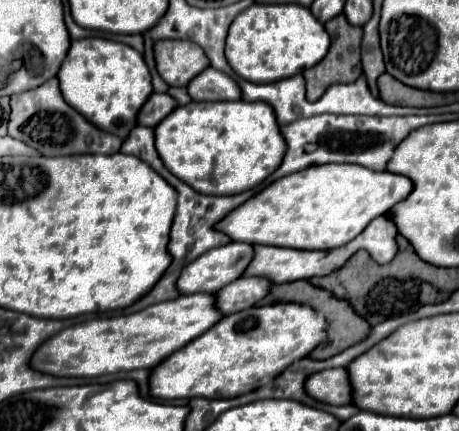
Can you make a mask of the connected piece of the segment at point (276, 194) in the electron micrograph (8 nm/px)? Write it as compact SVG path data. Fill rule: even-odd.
M328 163L328 165L314 165L300 173L288 175L280 181L274 181L266 189L262 189L258 195L254 195L250 201L246 201L238 211L232 211L216 229L224 231L232 241L244 241L250 245L276 245L276 247L292 247L292 249L334 249L350 243L354 237L358 237L366 225L386 215L396 203L404 201L412 193L412 181L404 175L394 173L378 173L360 165L340 165L340 163Z

